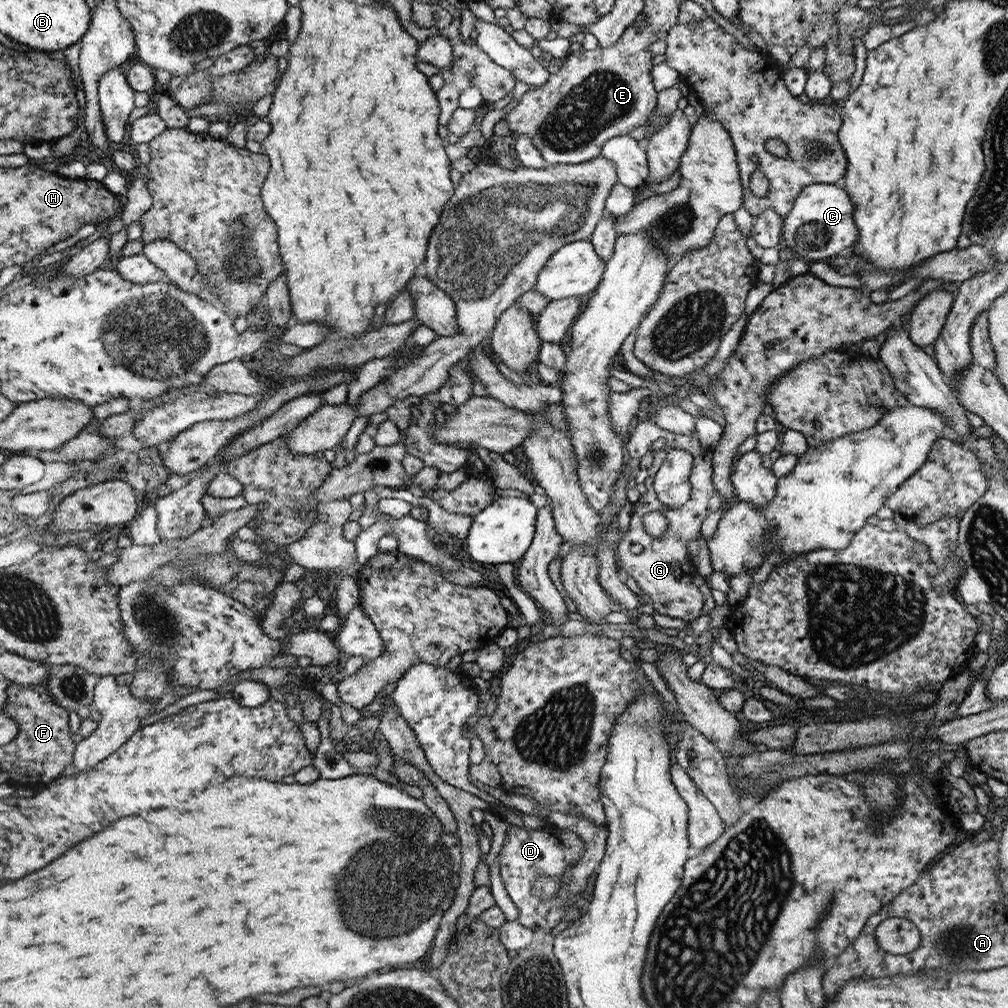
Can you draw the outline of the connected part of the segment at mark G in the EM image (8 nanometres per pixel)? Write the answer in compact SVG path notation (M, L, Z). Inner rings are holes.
M664 429L660 436L666 439L667 447L654 451L653 463L642 476L647 492L640 495L634 503L630 527L623 536L615 555L623 575L634 577L640 589L650 598L651 606L655 612L666 614L666 616L674 616L674 618L682 618L684 621L690 620L691 622L701 616L700 612L702 612L705 599L696 584L681 584L680 578L684 578L689 574L692 576L692 573L696 571L693 568L690 572L684 574L684 570L682 570L682 566L690 568L690 565L692 565L686 547L690 541L694 541L702 533L702 522L706 520L706 516L710 516L712 512L716 512L720 508L721 496L713 485L712 447L700 444L695 432L692 434L674 434ZM676 448L689 452L693 458L692 472L689 478L691 495L686 504L683 504L680 508L671 509L655 501L653 479L656 471L664 462L667 451ZM652 511L660 511L669 522L668 531L658 539L650 537L650 534L644 531L642 524L643 516Z

